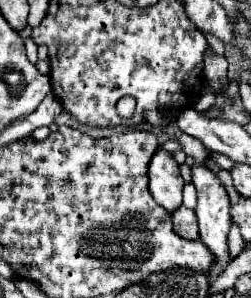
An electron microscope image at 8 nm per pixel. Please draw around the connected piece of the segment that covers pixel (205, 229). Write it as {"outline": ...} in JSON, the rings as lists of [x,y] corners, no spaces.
{"outline":[[[195,162],[193,164],[193,186],[197,190],[197,208],[195,208],[195,214],[197,214],[197,220],[199,220],[199,234],[201,234],[201,242],[213,252],[215,256],[215,262],[211,266],[211,272],[209,272],[209,282],[213,282],[227,266],[229,262],[229,254],[227,254],[227,234],[229,234],[229,228],[231,228],[231,216],[229,216],[229,196],[223,188],[223,184],[219,182],[217,174],[211,172],[205,162]]]}

